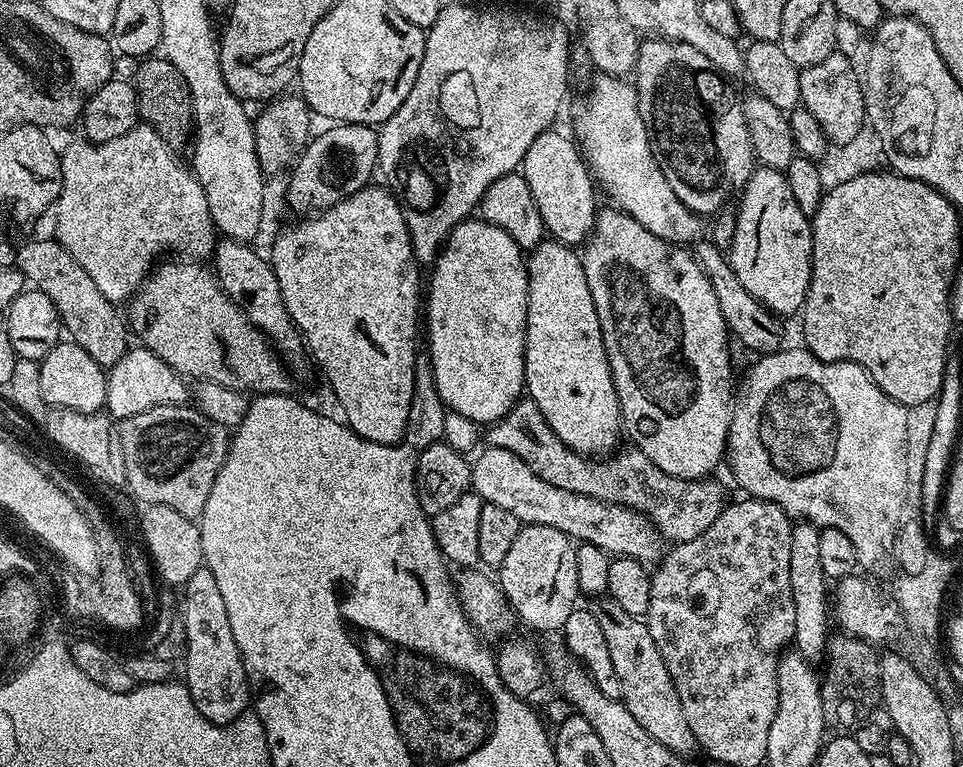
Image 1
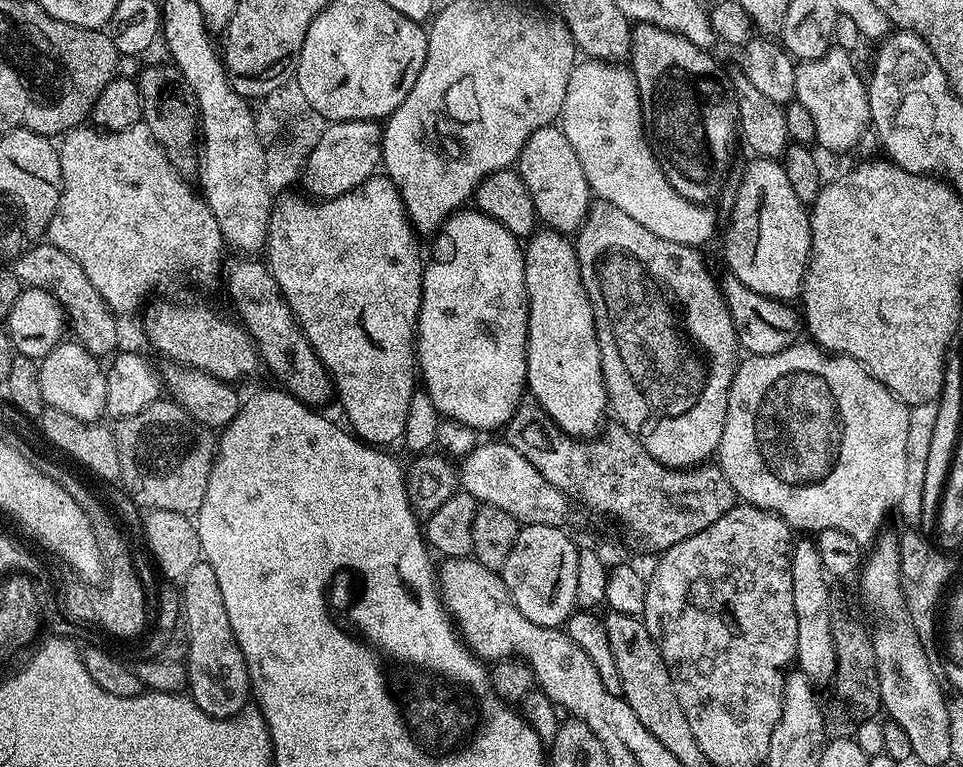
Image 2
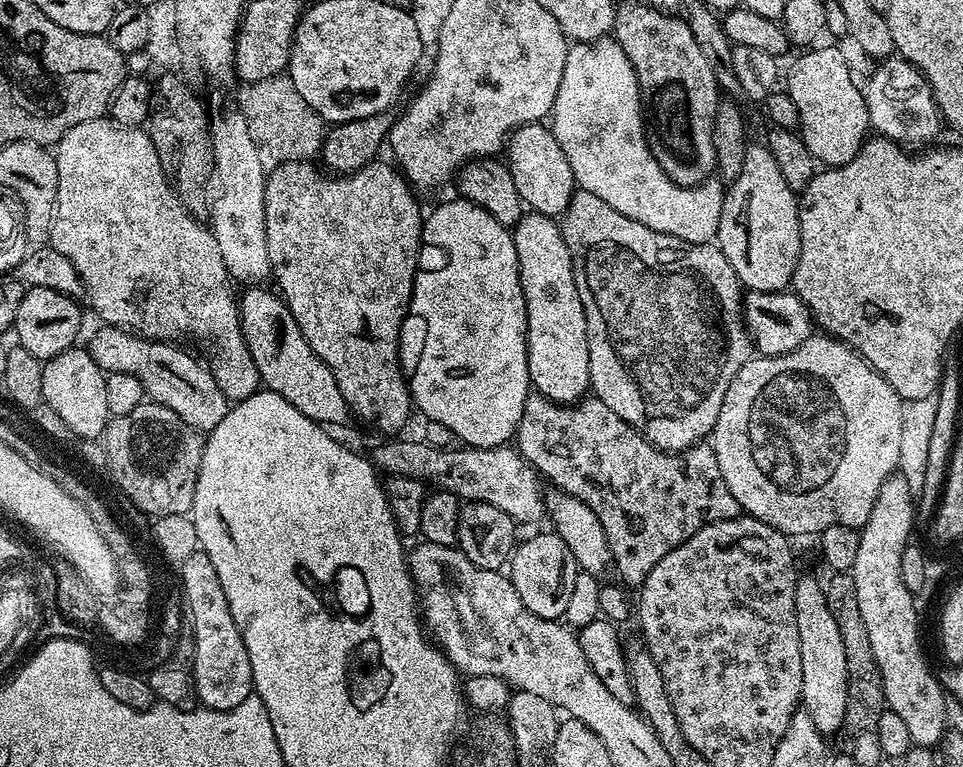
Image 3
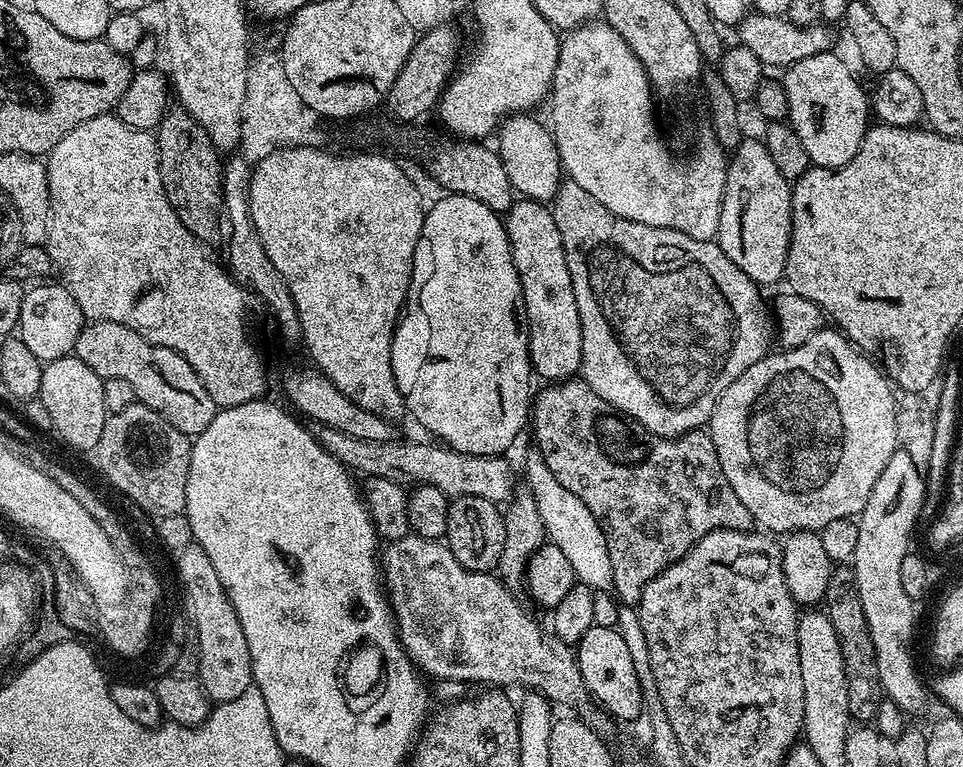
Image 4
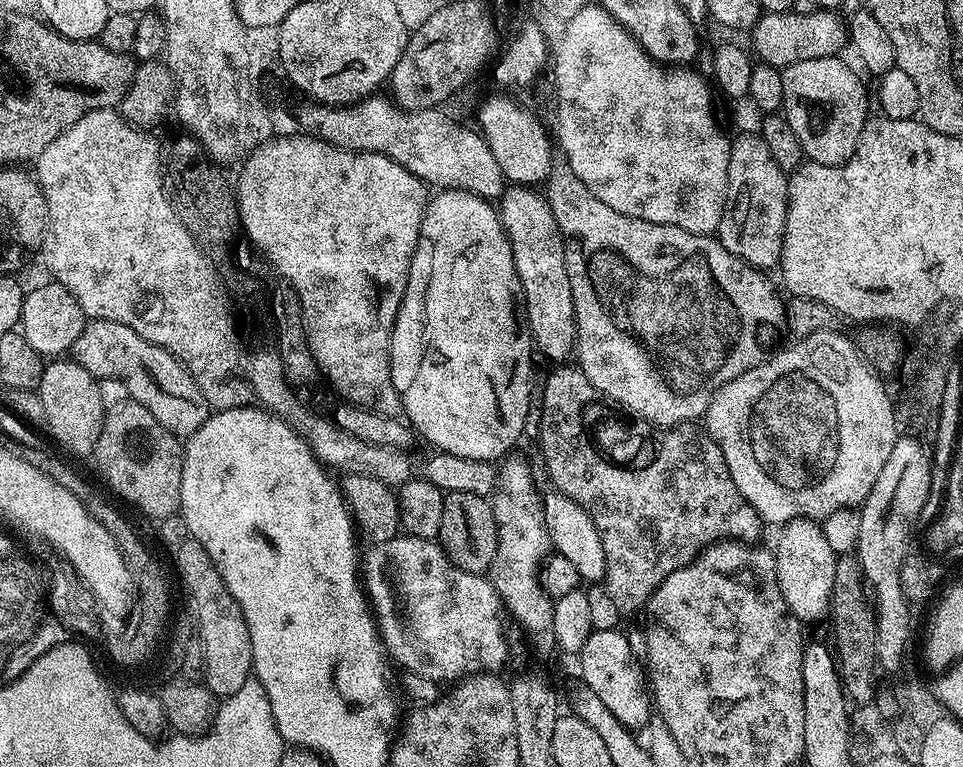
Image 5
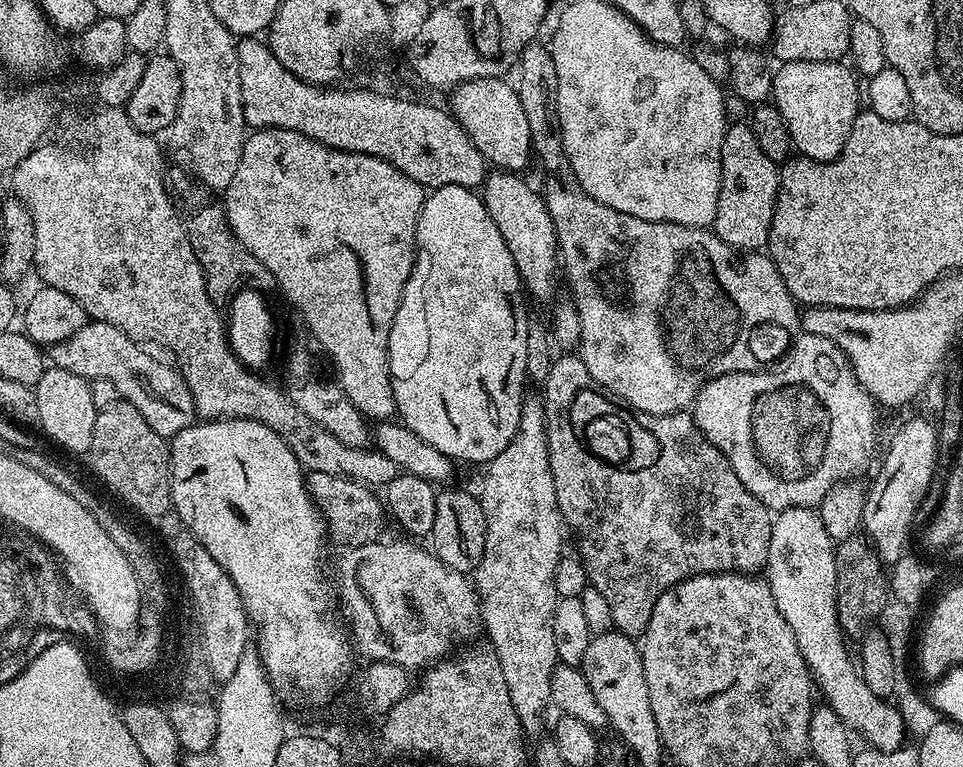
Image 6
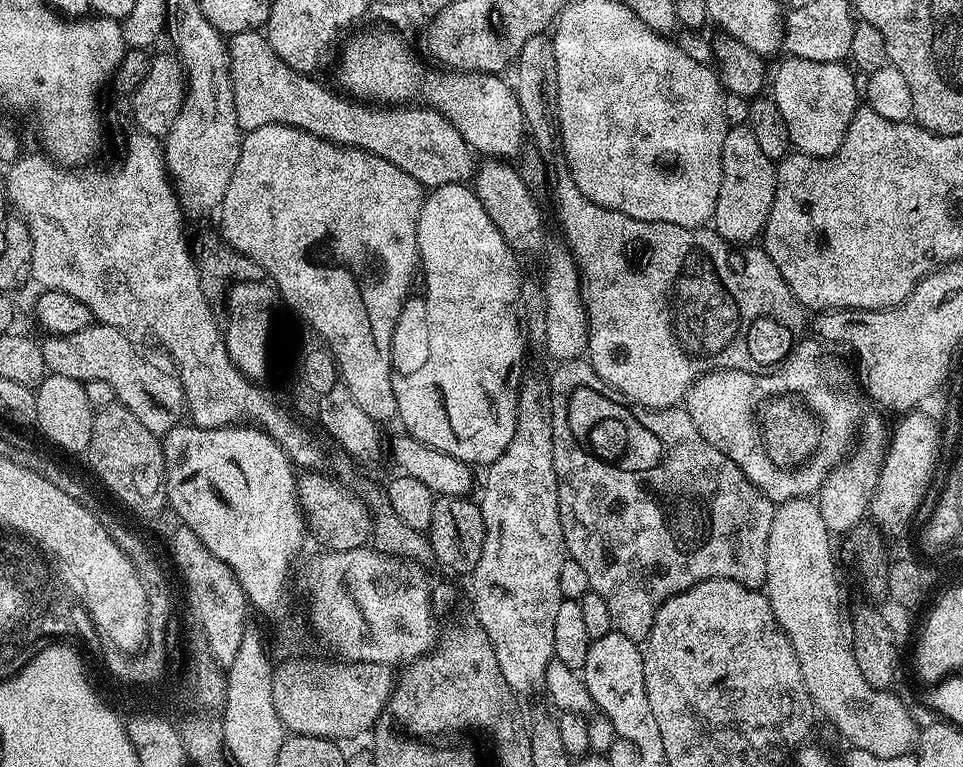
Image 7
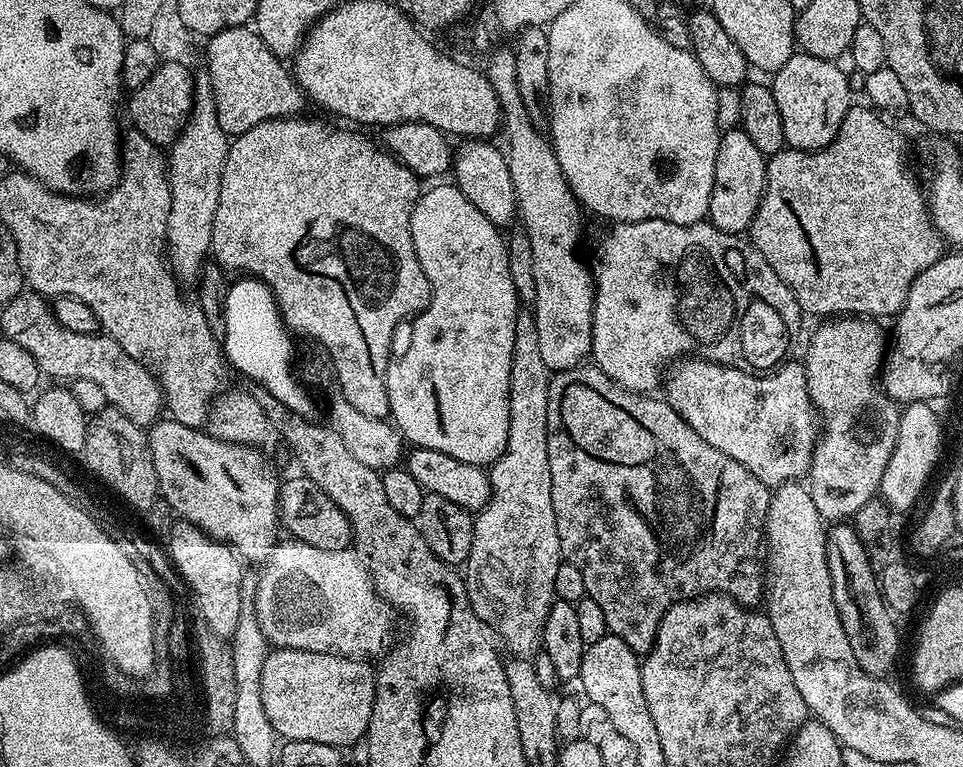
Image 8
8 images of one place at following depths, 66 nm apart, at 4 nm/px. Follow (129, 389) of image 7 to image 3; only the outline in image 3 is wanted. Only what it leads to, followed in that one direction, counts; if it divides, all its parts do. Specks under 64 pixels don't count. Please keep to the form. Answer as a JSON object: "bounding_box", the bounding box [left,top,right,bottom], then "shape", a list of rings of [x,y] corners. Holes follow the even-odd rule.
{"bounding_box":[86,326,230,434],"shape":[[[100,326],[86,341],[86,347],[103,372],[134,374],[138,382],[142,382],[144,395],[151,403],[174,410],[174,414],[178,414],[178,418],[194,431],[201,434],[212,432],[214,426],[226,418],[230,407],[226,394],[222,394],[207,367],[201,361],[199,364],[190,353],[183,352],[180,349],[183,347],[172,342],[141,338],[115,326]]]}

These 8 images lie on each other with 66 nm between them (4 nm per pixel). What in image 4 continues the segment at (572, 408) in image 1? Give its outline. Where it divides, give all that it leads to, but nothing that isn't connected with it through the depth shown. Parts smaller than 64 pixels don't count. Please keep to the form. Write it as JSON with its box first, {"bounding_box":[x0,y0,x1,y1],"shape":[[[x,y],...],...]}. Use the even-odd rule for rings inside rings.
{"bounding_box":[503,198,582,382],"shape":[[[520,198],[508,209],[503,222],[524,295],[528,315],[528,350],[535,375],[539,379],[541,376],[544,382],[559,382],[575,377],[582,362],[582,322],[578,318],[578,302],[574,302],[574,282],[570,282],[570,266],[566,266],[562,234],[558,234],[552,209],[547,203]]]}

